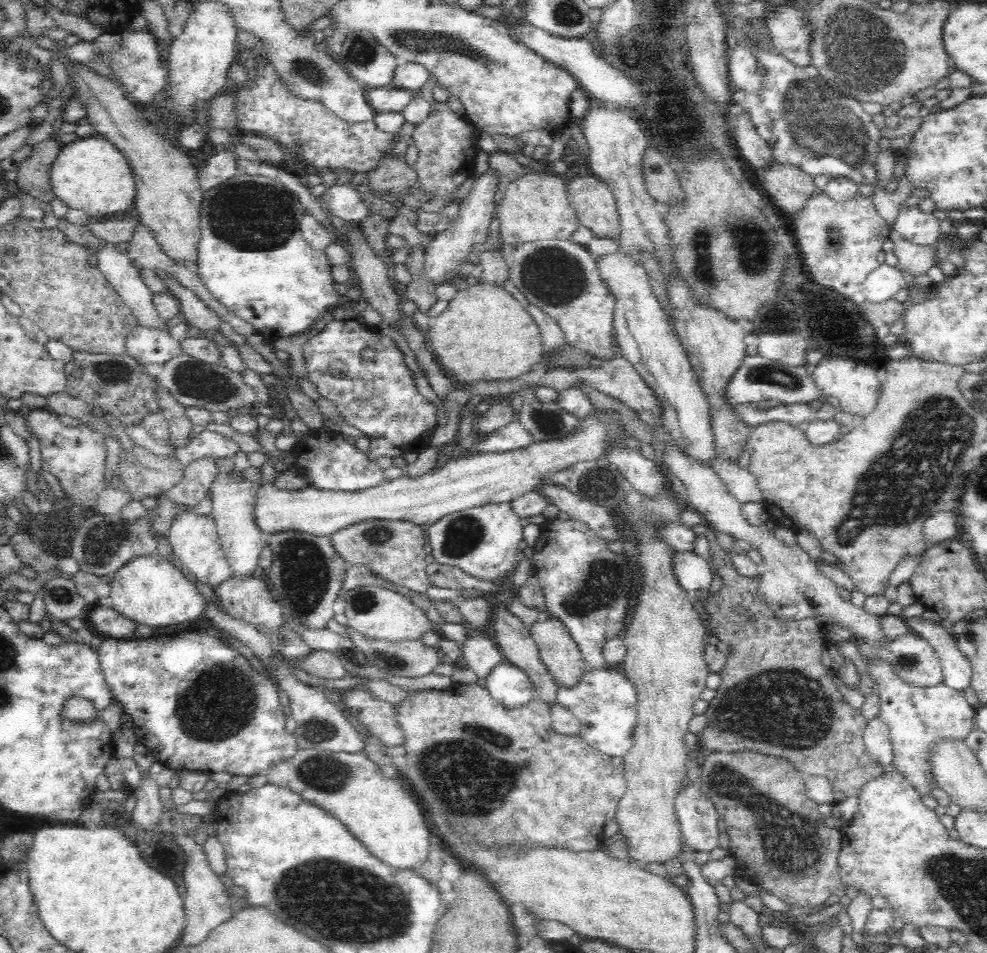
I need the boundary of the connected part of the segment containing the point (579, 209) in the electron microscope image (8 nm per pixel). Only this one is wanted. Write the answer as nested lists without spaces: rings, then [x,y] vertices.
[[[595,176],[576,177],[567,185],[567,197],[579,226],[585,226],[596,238],[619,240],[617,204],[608,184]]]

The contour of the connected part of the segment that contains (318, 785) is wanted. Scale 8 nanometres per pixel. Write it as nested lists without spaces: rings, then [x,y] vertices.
[[[298,750],[289,759],[265,770],[268,784],[288,787],[304,800],[324,808],[334,818],[342,820],[353,836],[384,864],[402,870],[418,870],[419,864],[428,859],[430,838],[420,806],[410,792],[403,789],[398,778],[384,776],[378,765],[365,754]]]

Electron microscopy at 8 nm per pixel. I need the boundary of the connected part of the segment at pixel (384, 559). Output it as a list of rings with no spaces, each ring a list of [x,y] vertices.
[[[366,520],[334,532],[330,541],[346,565],[364,565],[378,577],[412,592],[426,593],[433,586],[426,572],[429,551],[426,529],[421,525],[403,520]]]

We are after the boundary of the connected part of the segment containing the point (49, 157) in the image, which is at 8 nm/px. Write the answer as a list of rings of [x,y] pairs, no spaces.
[[[56,136],[36,143],[32,152],[17,168],[15,189],[33,196],[41,204],[50,204],[54,199],[50,185],[50,168],[60,154],[61,147],[62,143]]]

